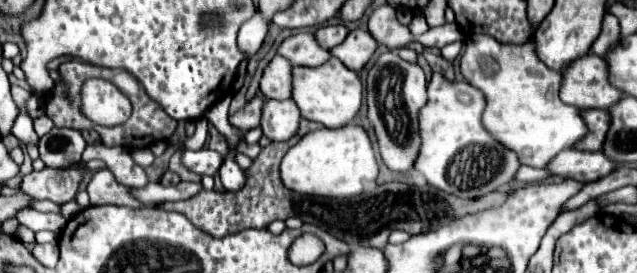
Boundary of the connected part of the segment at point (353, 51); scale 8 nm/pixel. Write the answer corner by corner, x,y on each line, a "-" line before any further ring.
356,28
346,36
344,44
332,48
330,52
338,60
342,60
342,64
346,64
348,68
360,72
368,64
376,48
378,48
378,42
372,38
372,34
368,30

